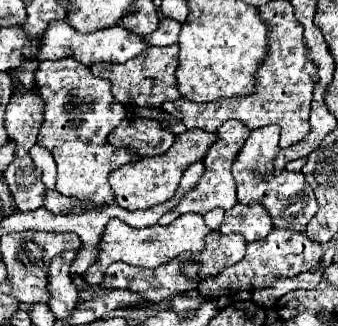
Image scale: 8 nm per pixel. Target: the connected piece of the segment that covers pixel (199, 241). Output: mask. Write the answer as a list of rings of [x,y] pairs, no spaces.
[[[184,214],[184,216],[178,216],[168,226],[154,224],[152,228],[148,226],[148,228],[142,228],[142,230],[136,230],[136,228],[124,224],[122,220],[112,218],[106,224],[106,230],[104,230],[104,236],[102,236],[102,242],[100,242],[98,260],[96,260],[96,264],[92,264],[86,270],[84,280],[88,284],[100,284],[102,278],[104,278],[106,268],[114,262],[126,262],[130,266],[140,266],[140,268],[158,268],[160,264],[166,264],[168,260],[180,256],[182,252],[202,252],[204,250],[204,240],[206,240],[208,234],[210,234],[210,228],[206,226],[206,222],[200,214]]]

